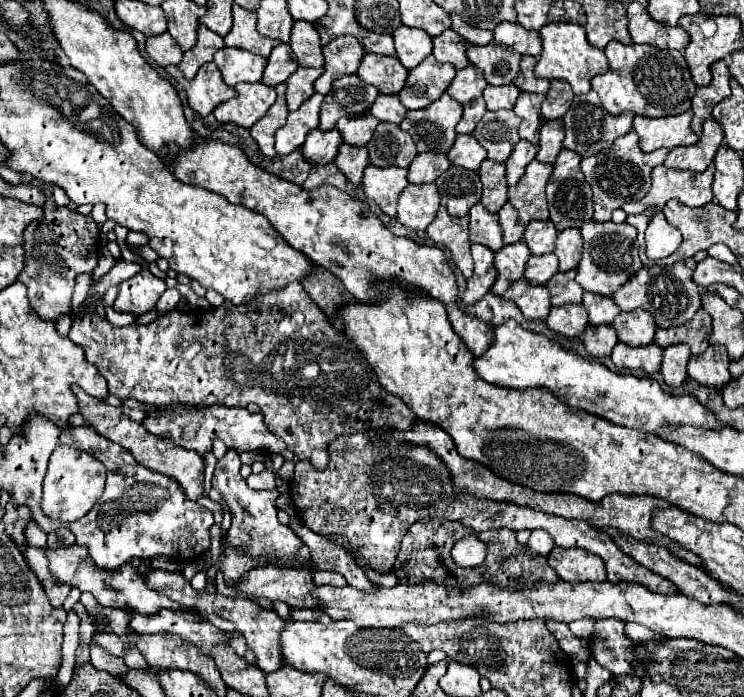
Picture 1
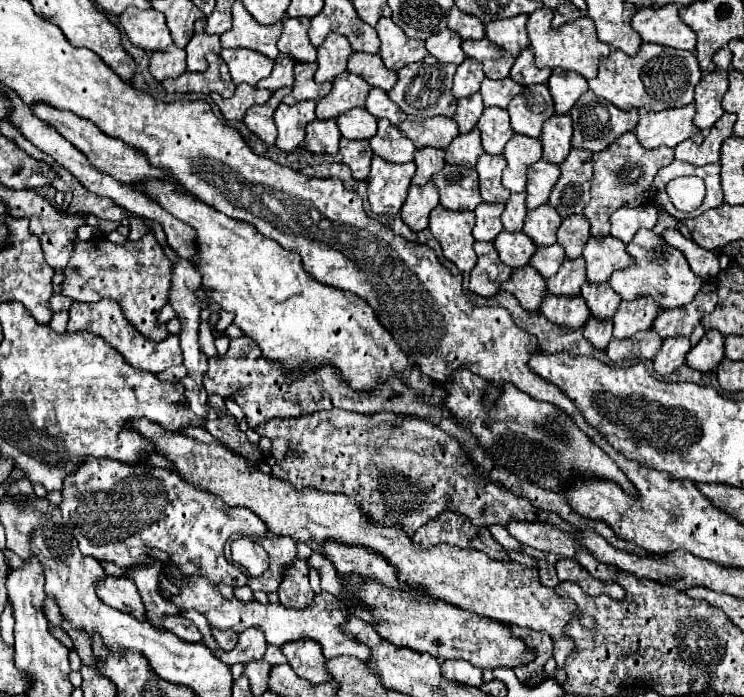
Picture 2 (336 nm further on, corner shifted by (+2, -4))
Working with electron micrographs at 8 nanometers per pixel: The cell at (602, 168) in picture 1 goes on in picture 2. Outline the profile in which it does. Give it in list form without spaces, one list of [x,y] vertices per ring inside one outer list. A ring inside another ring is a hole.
[[[632,131],[618,137],[604,151],[594,153],[594,179],[592,179],[592,199],[584,207],[584,215],[590,219],[592,237],[610,235],[610,215],[620,207],[640,207],[648,201],[648,189],[656,173],[674,161],[674,149],[656,147],[644,149]]]

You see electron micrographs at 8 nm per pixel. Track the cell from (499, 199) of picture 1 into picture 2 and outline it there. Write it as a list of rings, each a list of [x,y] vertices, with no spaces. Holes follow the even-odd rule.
[[[484,153],[478,163],[476,171],[480,177],[480,195],[486,203],[506,203],[510,191],[502,185],[502,171],[506,167],[504,155],[488,155]]]

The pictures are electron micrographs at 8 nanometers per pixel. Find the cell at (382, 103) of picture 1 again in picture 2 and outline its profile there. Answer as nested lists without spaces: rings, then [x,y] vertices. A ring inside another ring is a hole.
[[[380,89],[370,91],[370,95],[366,99],[366,109],[376,119],[388,119],[394,125],[398,125],[398,123],[402,123],[406,119],[406,113],[394,101],[390,101],[386,91],[380,91]]]

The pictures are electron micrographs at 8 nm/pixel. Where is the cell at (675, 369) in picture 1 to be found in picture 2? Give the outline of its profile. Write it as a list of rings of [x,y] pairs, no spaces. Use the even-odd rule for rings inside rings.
[[[672,337],[672,339],[664,339],[662,347],[658,349],[656,357],[652,359],[654,363],[654,371],[660,375],[670,375],[672,371],[676,371],[682,363],[686,353],[690,351],[690,343],[686,337]]]

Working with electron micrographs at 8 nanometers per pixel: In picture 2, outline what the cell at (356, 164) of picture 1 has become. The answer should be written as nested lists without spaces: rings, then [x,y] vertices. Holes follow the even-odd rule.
[[[340,139],[340,153],[342,153],[342,163],[346,163],[352,169],[352,177],[354,179],[366,179],[370,173],[370,161],[366,159],[366,149],[370,151],[370,157],[374,155],[368,141],[348,141],[348,139]]]

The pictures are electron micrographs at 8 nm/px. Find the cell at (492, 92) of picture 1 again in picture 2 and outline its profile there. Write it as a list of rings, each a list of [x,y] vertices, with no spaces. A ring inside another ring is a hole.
[[[510,77],[494,81],[494,79],[484,79],[480,93],[484,97],[484,105],[486,107],[508,107],[510,99],[514,99],[518,93],[522,91],[522,85],[514,83]]]

